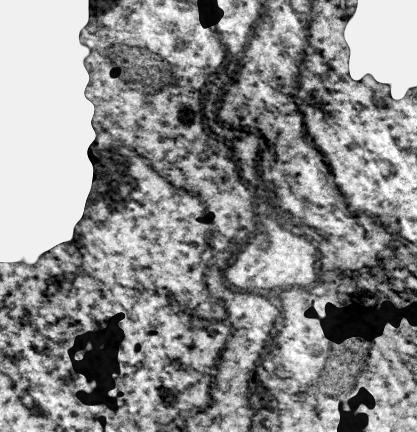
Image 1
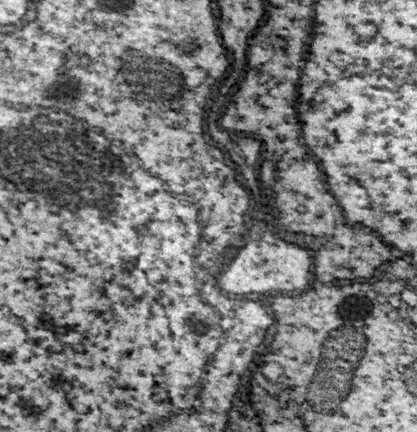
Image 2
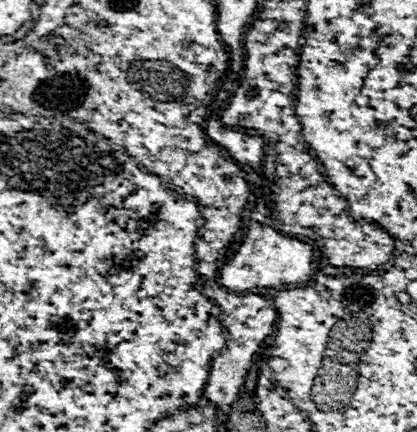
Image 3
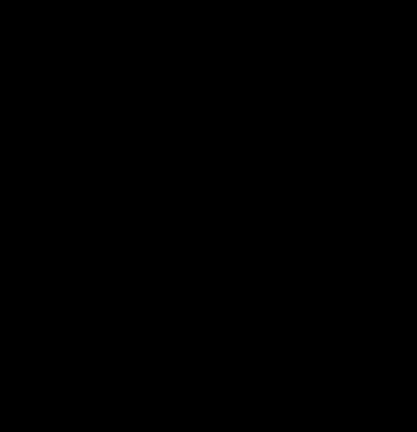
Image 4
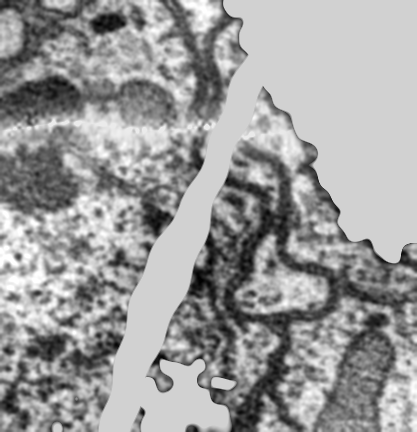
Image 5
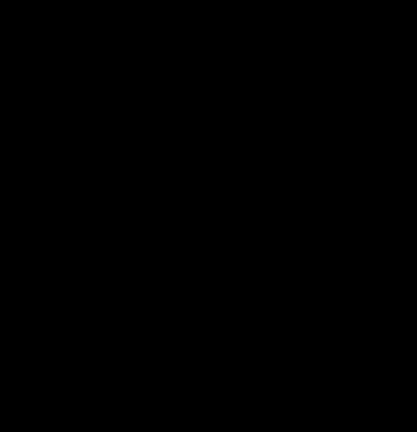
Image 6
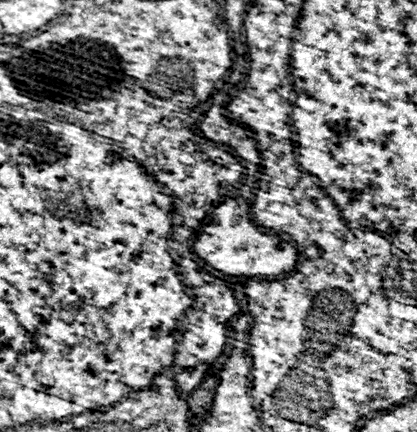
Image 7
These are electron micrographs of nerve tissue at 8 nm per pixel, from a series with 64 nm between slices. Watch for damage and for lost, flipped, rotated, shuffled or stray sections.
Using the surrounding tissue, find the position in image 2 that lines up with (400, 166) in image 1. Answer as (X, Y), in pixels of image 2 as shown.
(399, 176)

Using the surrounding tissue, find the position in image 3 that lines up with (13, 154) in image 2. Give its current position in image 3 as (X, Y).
(14, 156)

